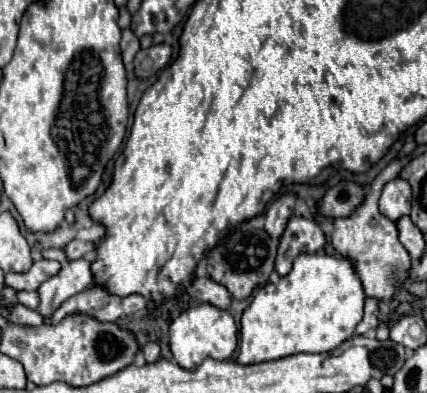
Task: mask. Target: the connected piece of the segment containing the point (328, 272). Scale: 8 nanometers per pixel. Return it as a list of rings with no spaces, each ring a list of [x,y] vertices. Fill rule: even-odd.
[[[325,250],[301,254],[293,262],[293,270],[279,284],[269,282],[259,288],[243,312],[237,360],[239,364],[257,364],[299,352],[317,354],[335,350],[351,338],[363,318],[363,306],[365,292],[353,260],[347,256],[331,256]]]

